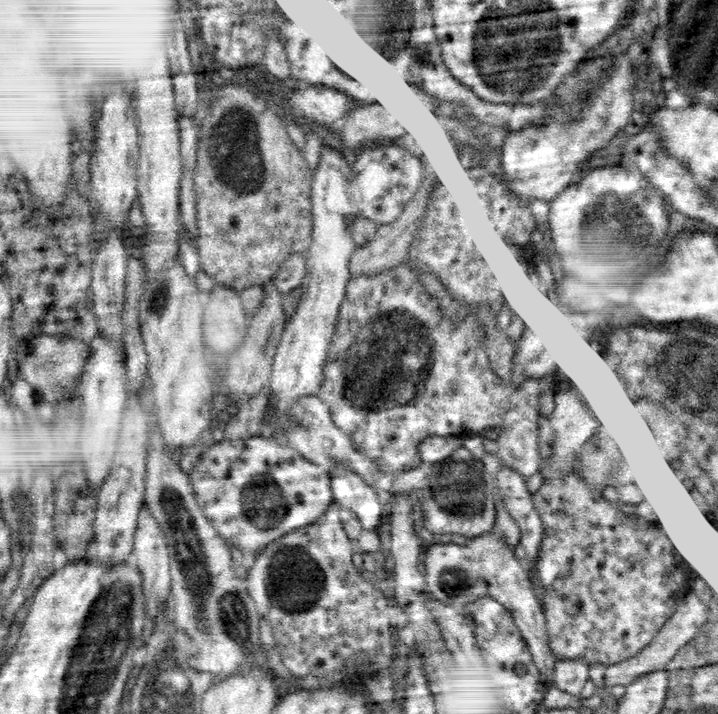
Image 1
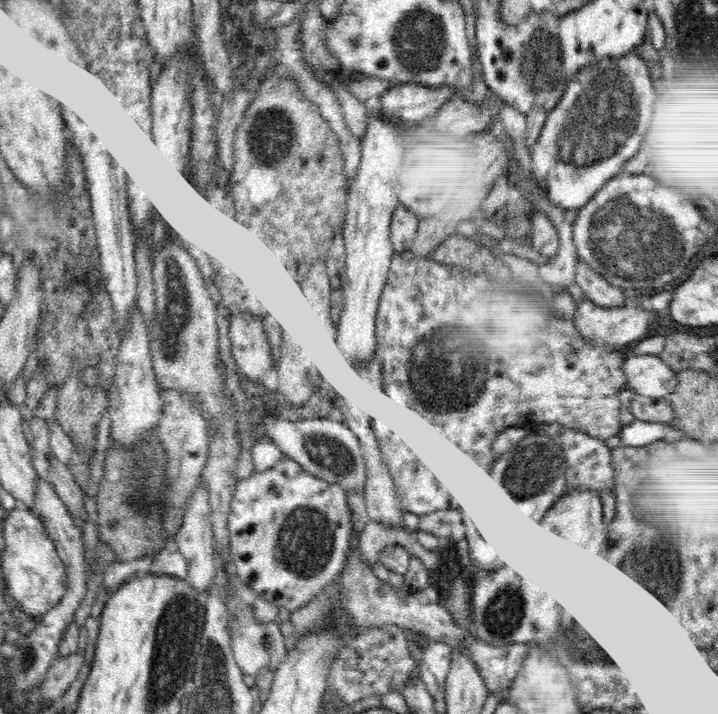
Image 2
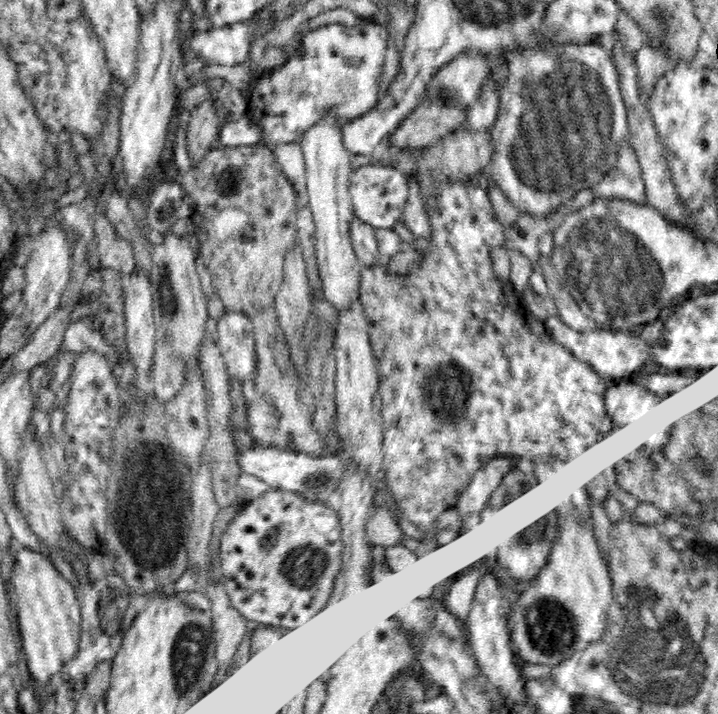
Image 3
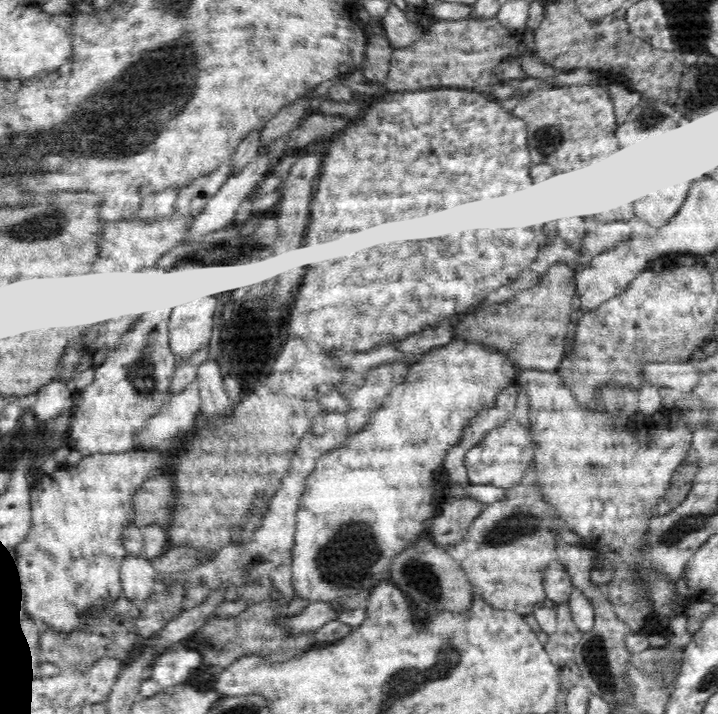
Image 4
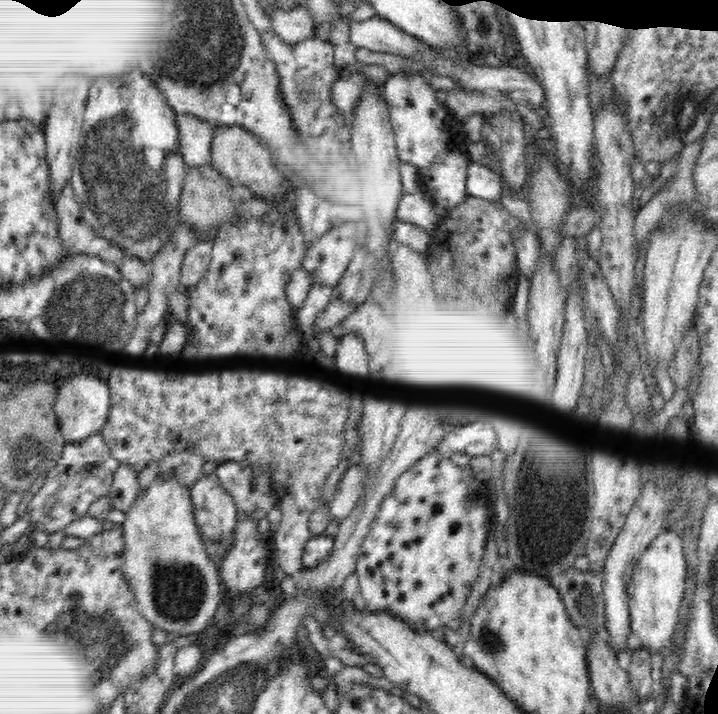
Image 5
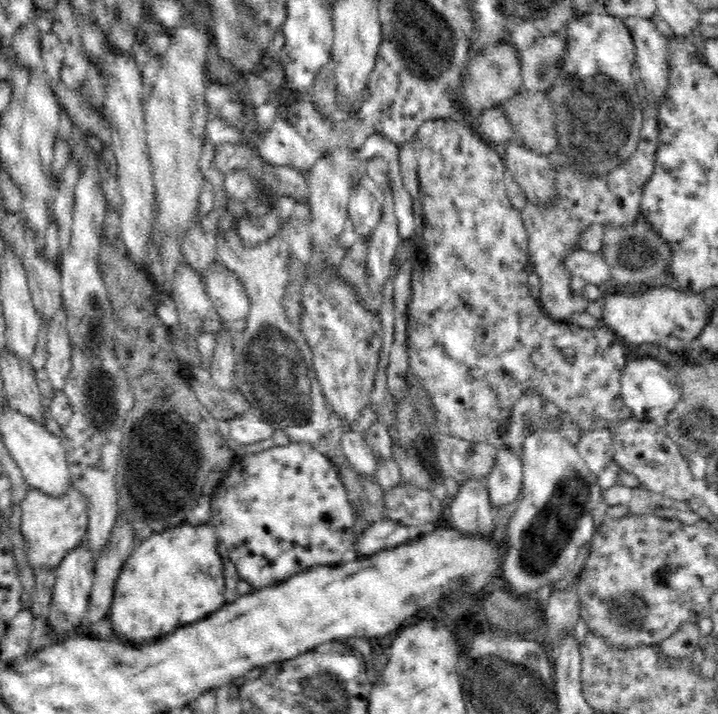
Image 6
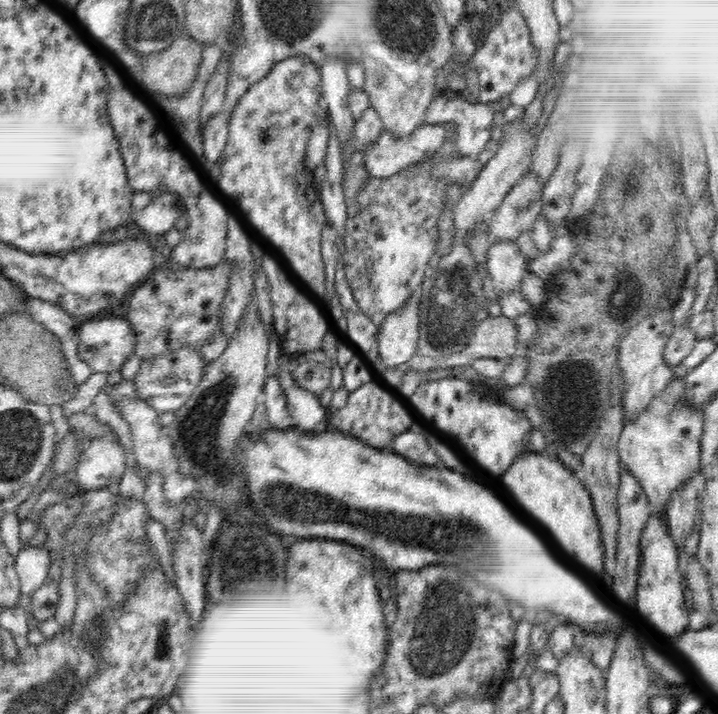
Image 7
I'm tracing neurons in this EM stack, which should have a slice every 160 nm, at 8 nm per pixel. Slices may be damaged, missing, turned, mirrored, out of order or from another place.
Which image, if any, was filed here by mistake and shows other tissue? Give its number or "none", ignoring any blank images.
4

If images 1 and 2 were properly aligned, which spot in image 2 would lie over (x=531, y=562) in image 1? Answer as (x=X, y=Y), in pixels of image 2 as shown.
(x=611, y=541)

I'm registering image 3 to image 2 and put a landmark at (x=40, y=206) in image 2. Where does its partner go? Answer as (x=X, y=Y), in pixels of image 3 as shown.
(x=45, y=226)

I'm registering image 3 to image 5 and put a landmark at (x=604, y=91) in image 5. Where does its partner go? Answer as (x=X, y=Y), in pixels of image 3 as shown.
(x=114, y=41)

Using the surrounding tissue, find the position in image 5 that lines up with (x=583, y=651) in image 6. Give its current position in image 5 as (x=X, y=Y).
(x=115, y=698)

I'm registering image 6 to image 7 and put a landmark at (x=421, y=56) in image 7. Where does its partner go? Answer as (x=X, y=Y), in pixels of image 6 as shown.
(x=319, y=103)

